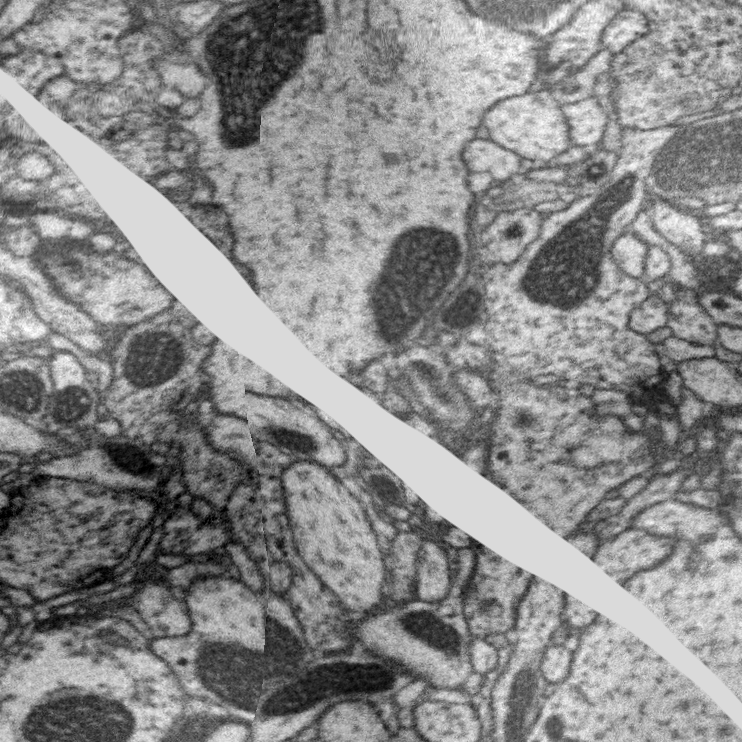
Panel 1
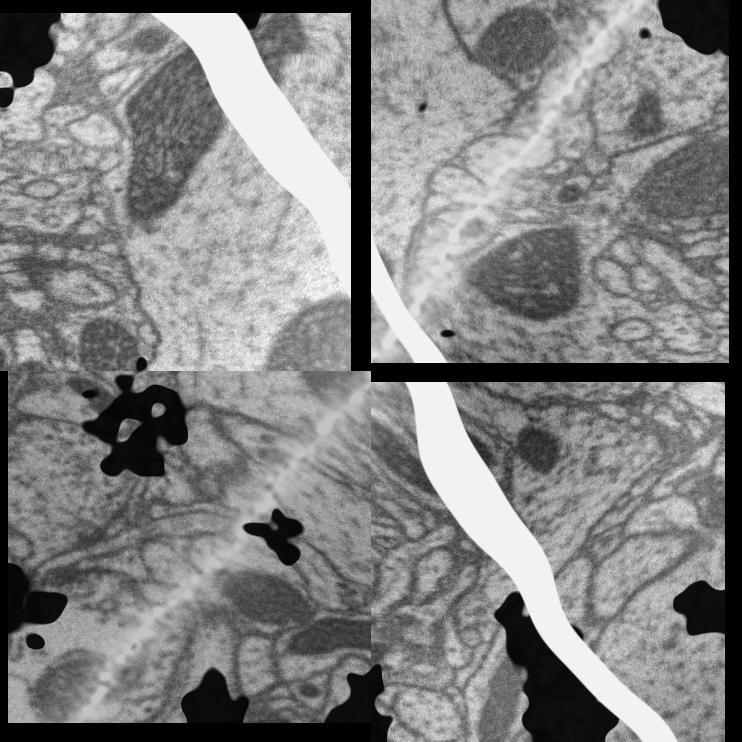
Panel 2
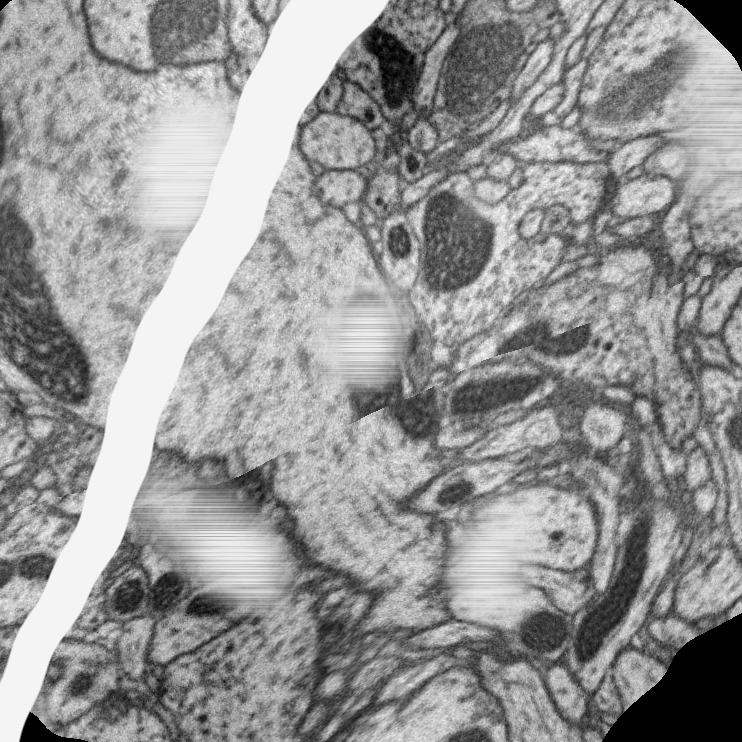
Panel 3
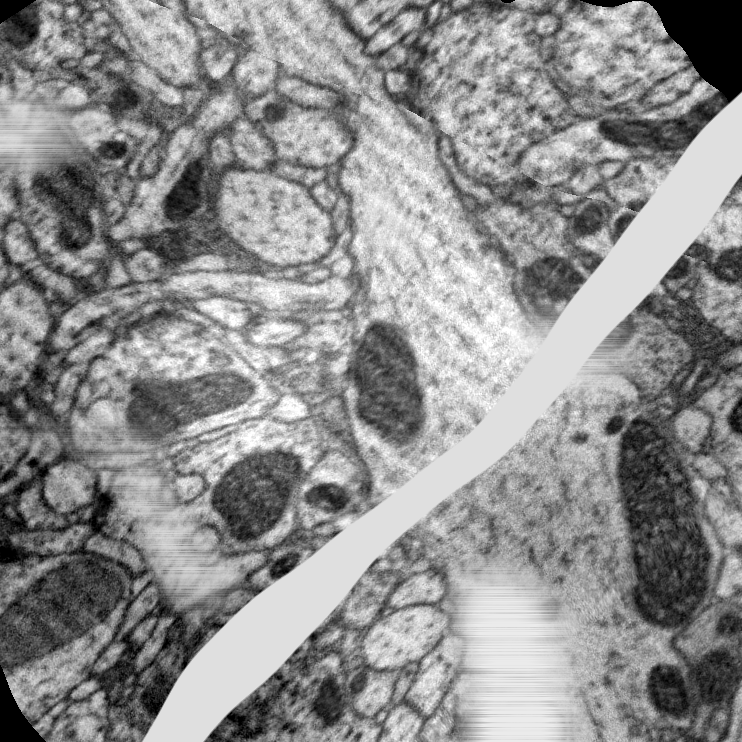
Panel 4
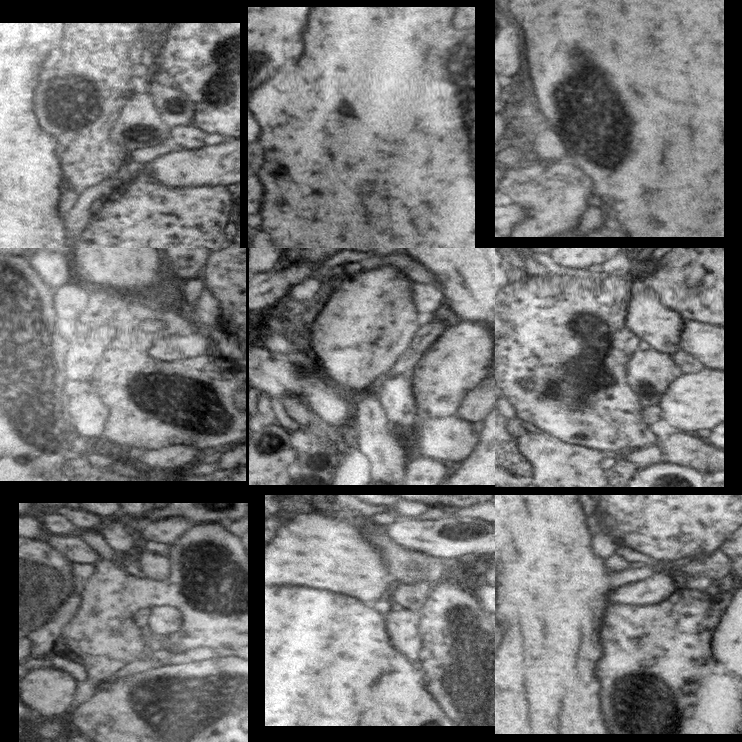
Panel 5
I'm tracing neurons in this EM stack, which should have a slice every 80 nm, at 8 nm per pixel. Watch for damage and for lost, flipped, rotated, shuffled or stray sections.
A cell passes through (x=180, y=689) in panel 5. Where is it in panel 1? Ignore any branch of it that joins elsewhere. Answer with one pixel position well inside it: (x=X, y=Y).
(x=546, y=503)

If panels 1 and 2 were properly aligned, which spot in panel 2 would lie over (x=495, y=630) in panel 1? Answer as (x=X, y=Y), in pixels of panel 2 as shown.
(x=478, y=634)

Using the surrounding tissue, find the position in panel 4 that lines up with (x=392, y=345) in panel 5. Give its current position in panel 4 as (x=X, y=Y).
(x=272, y=185)

